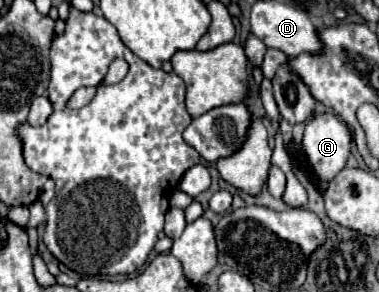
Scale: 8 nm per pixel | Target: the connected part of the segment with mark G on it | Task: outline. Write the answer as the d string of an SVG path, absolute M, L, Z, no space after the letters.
M333 113L313 115L303 135L303 151L321 183L331 181L351 155L353 135Z

